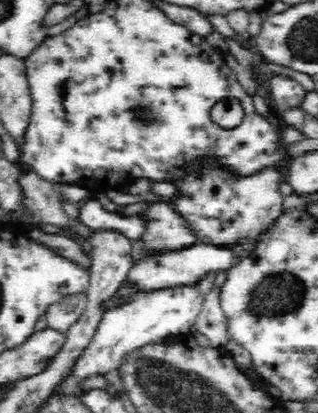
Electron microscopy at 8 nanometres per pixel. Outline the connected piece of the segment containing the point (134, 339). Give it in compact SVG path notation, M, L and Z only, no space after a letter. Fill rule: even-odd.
M182 286L154 292L138 292L128 300L128 304L106 311L87 347L73 362L70 372L55 384L53 396L77 396L82 390L84 380L117 372L132 352L142 350L148 344L161 342L168 335L188 335L200 314L204 300L205 294L196 286Z

